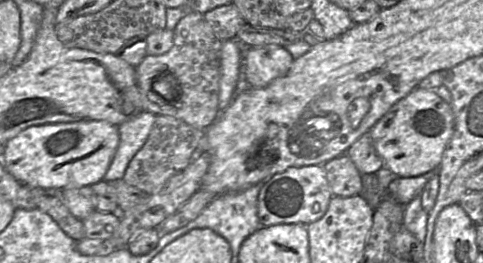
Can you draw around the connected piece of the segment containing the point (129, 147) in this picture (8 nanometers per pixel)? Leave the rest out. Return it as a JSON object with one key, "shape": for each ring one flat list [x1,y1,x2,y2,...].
{"shape":[[141,111,118,126,119,144,103,181,123,179,131,159,145,144,155,118,155,114]]}

